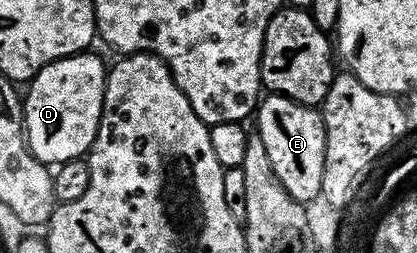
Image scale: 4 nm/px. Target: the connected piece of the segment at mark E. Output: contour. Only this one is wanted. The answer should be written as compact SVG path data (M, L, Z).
M269 93L257 105L256 117L258 126L256 132L262 136L262 142L269 153L270 164L274 167L275 175L288 192L299 202L308 204L310 200L321 195L322 171L325 167L325 124L323 115L311 106L304 106L280 94Z

